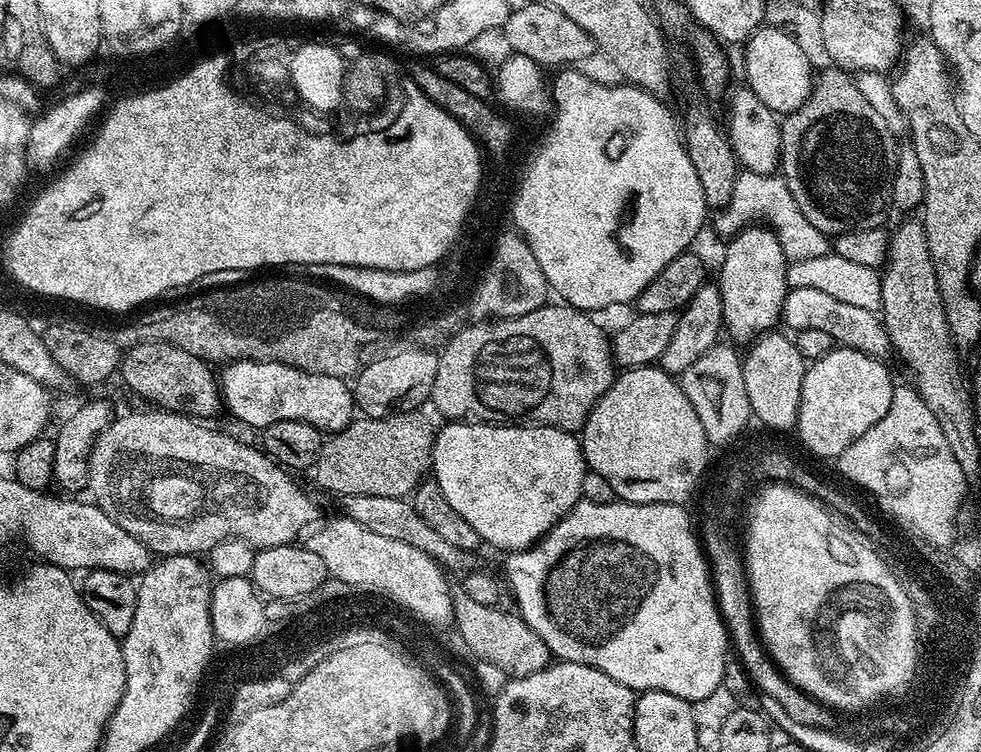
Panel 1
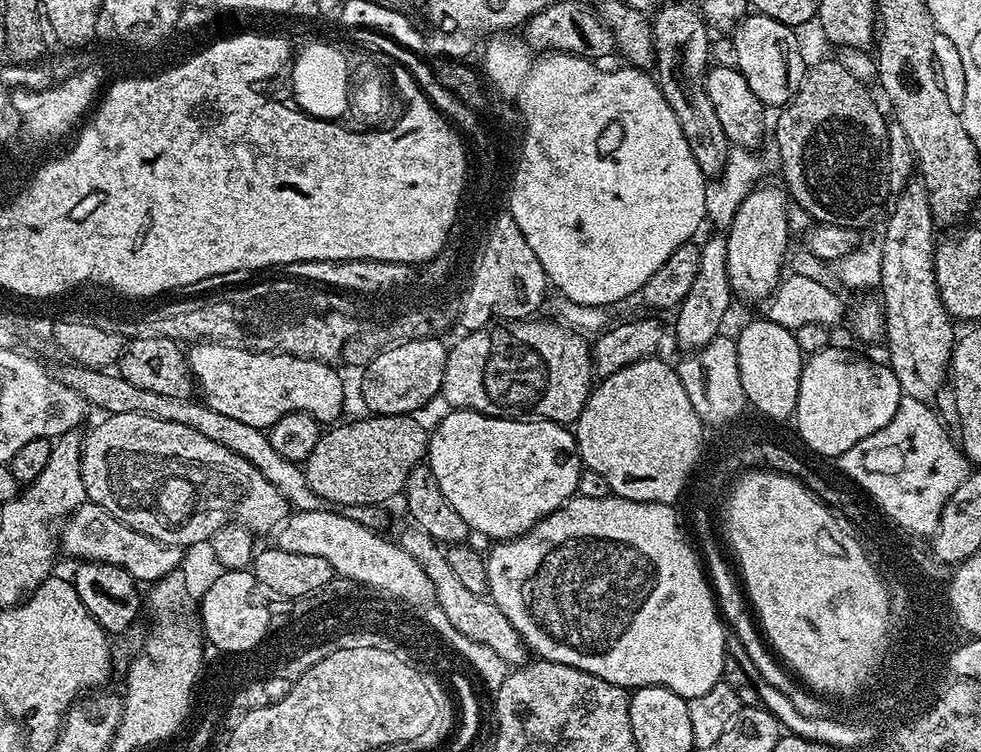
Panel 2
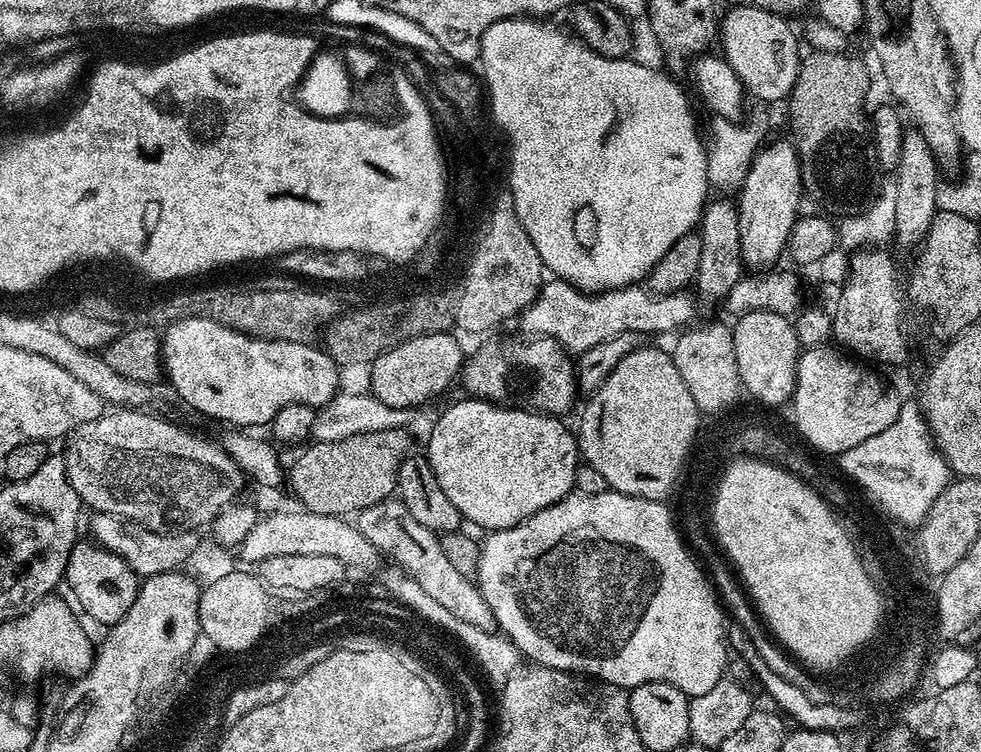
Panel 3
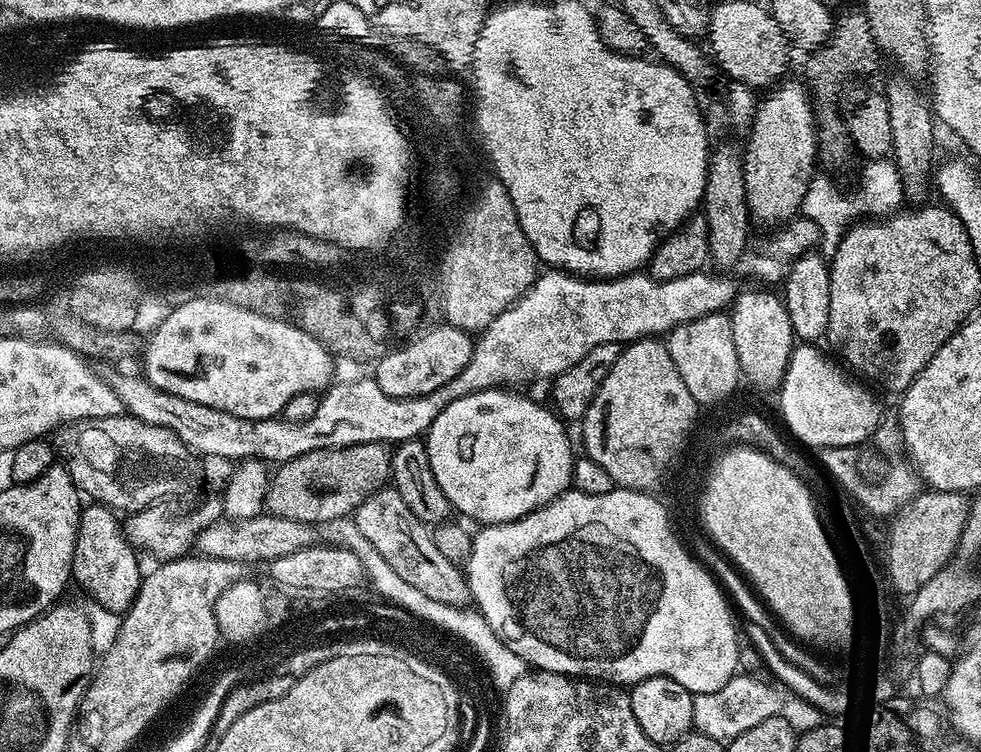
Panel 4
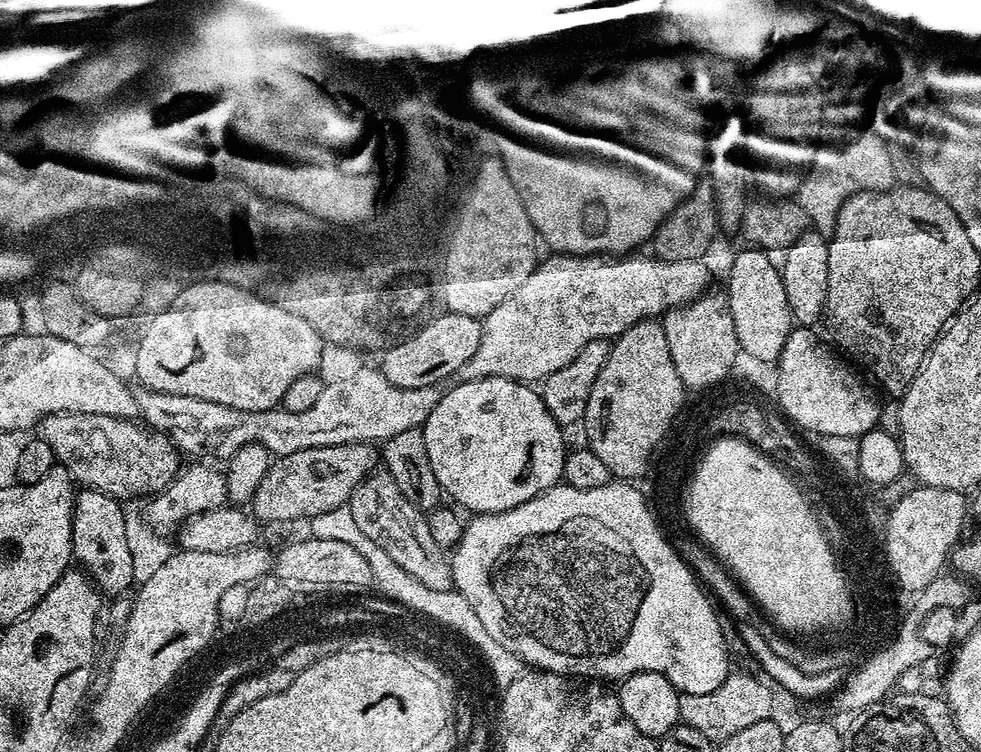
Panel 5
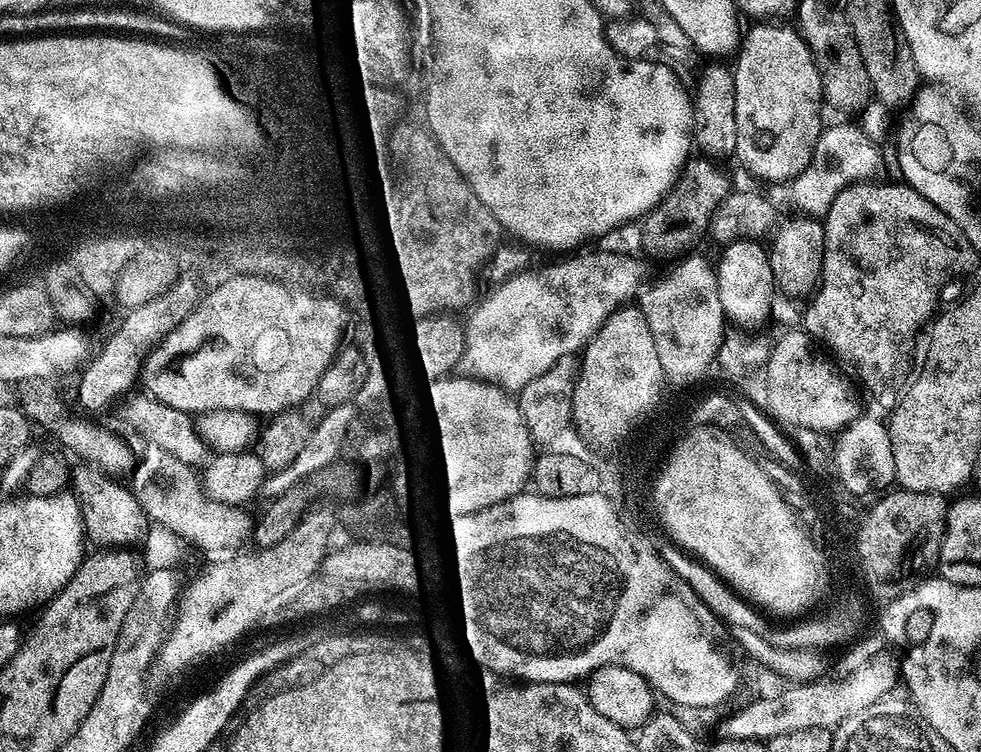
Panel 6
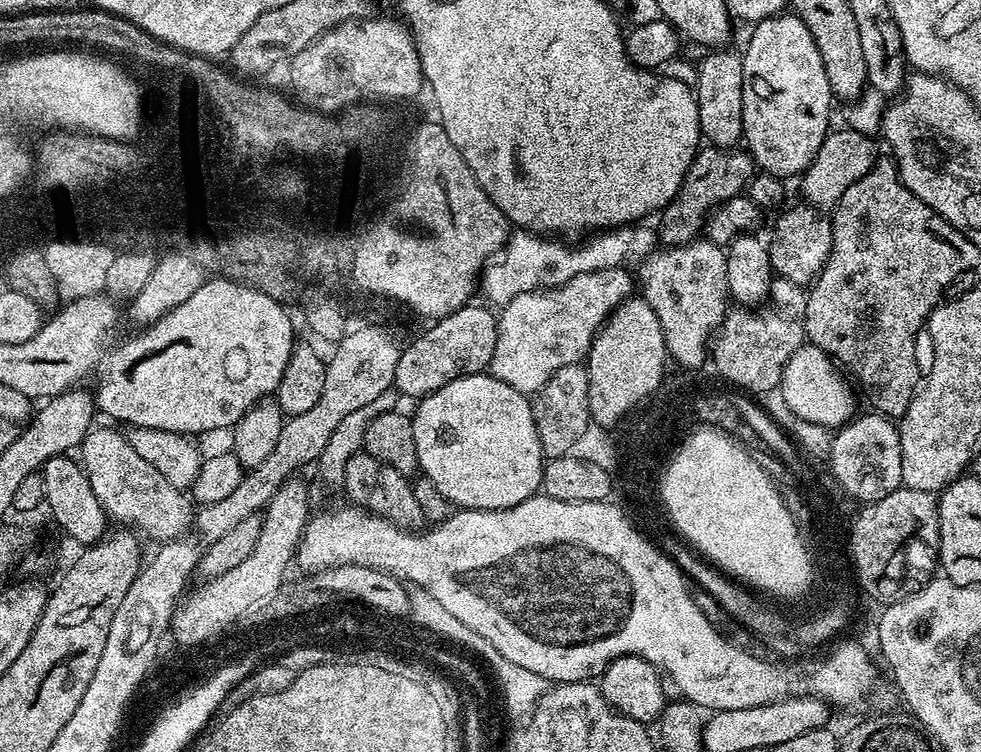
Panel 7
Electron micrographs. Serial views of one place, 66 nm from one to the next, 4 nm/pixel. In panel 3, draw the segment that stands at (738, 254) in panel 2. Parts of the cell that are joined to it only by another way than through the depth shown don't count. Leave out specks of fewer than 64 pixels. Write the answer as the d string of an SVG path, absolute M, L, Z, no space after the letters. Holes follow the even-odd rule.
M791 139L776 140L765 143L752 160L749 172L739 189L740 200L735 201L738 214L738 234L740 235L740 258L752 270L768 270L777 262L779 256L785 255L790 230L801 215L800 196L804 192L804 183L800 180L800 156L796 153L796 145Z

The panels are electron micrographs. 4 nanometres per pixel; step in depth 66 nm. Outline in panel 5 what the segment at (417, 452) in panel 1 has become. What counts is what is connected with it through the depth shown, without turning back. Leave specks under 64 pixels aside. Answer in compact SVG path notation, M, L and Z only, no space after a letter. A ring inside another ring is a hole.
M369 443L339 444L334 447L300 450L283 457L277 467L275 465L269 469L251 499L250 510L253 517L264 524L268 520L305 521L347 505L355 488L377 469L378 452L373 448L375 447Z

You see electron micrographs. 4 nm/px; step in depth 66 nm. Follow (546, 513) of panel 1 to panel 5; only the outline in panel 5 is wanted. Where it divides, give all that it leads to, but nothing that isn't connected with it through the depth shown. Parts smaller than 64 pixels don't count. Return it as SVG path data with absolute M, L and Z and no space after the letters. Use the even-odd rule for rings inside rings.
M488 376L484 380L471 380L466 384L458 384L445 391L444 397L430 410L430 418L426 418L423 426L424 441L426 442L426 454L430 454L430 466L434 470L434 478L438 478L441 489L448 492L464 508L469 508L469 513L483 514L486 512L506 512L516 506L522 506L527 500L534 499L540 493L555 488L561 483L564 475L564 461L566 449L564 450L564 436L562 428L557 424L550 410L544 405L544 397L535 387L518 380L508 380L504 376Z

